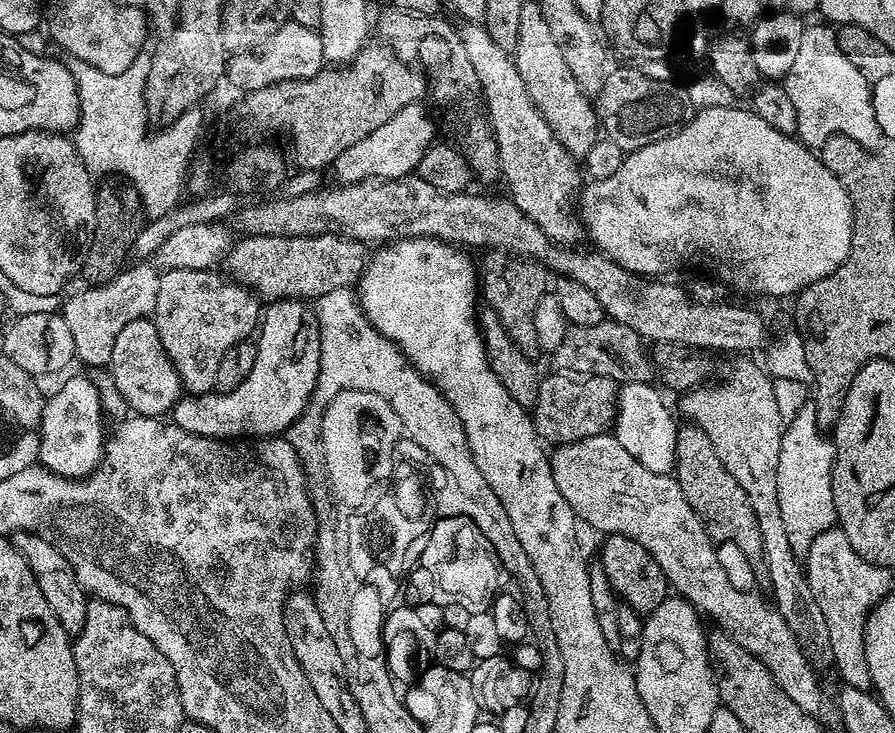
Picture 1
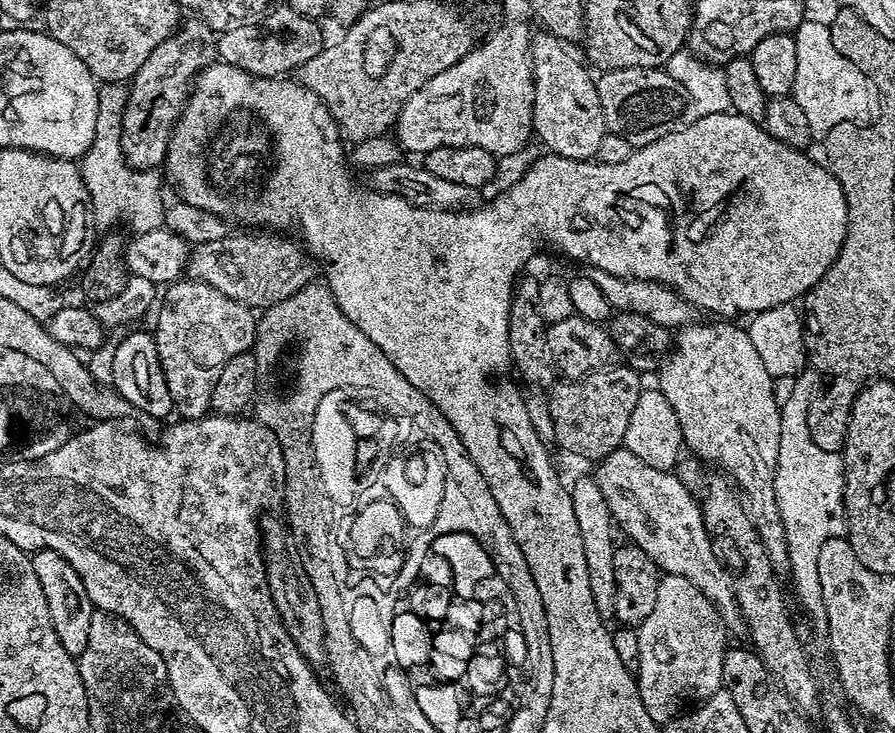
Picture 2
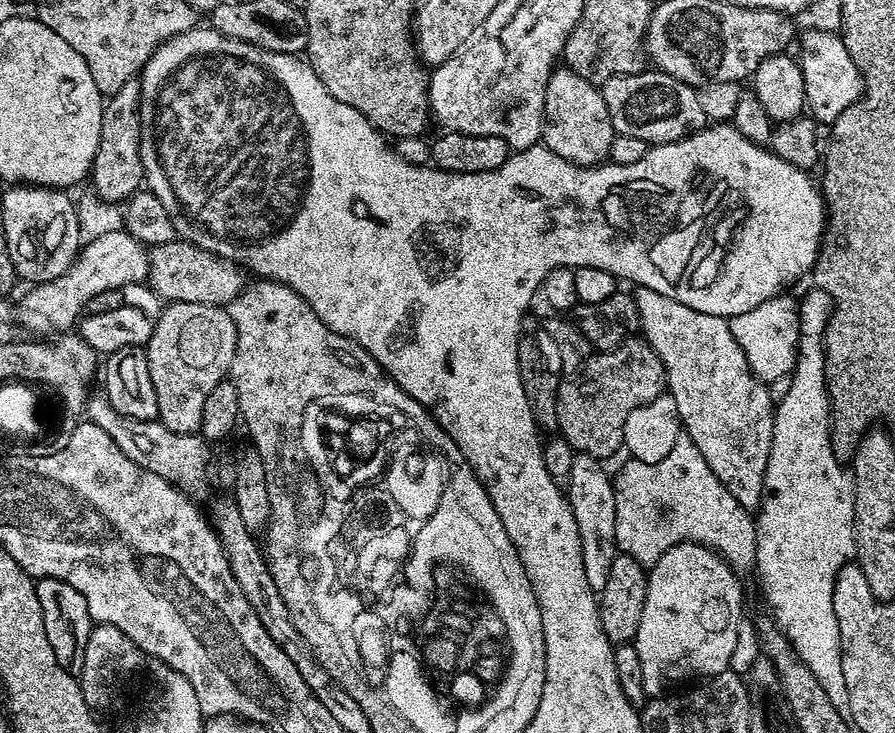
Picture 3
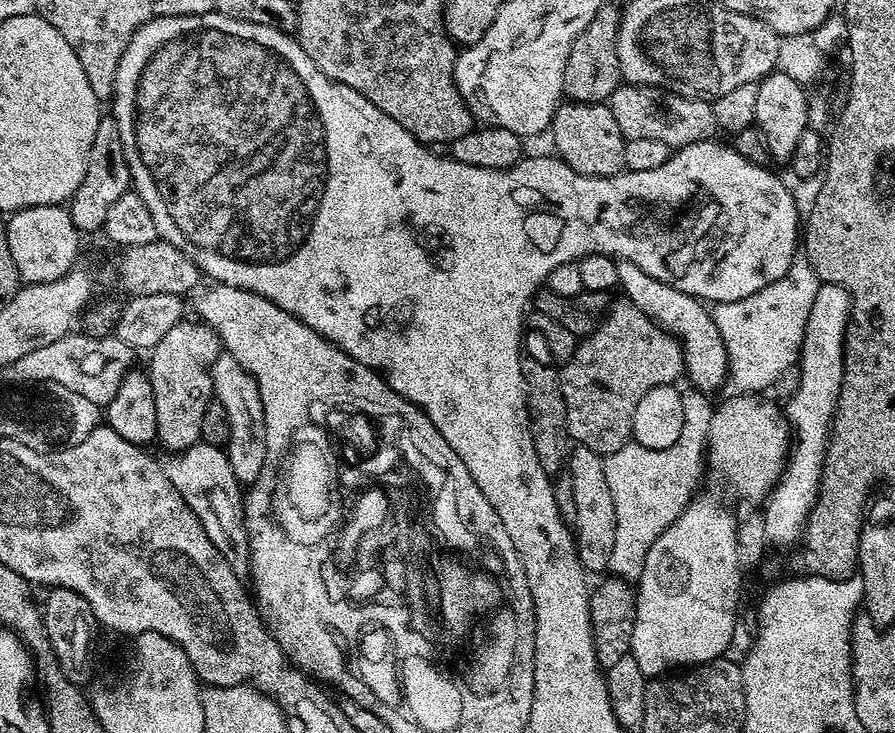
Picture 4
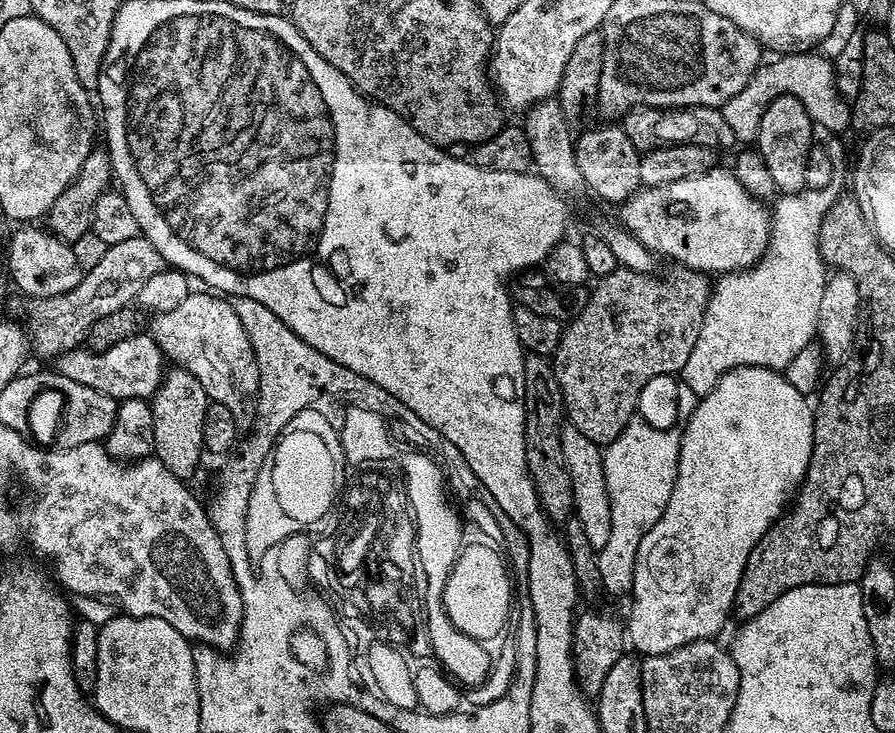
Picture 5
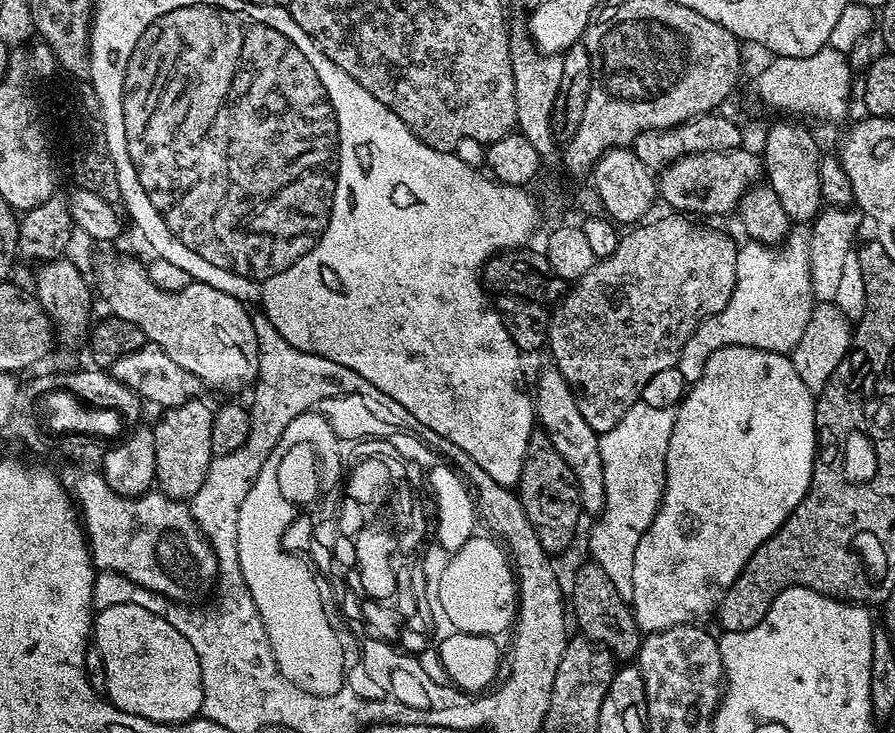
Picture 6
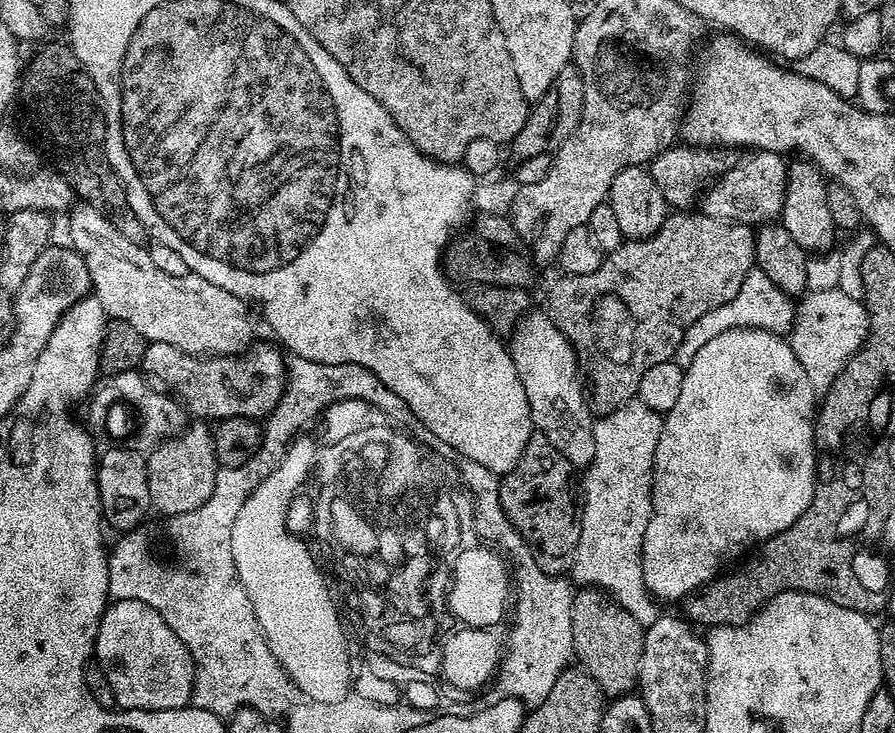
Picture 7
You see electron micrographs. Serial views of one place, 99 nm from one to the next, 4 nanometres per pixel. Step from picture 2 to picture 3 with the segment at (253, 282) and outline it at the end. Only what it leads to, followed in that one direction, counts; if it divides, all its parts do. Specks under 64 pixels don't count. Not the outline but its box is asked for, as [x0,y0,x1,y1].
[147,238,246,306]

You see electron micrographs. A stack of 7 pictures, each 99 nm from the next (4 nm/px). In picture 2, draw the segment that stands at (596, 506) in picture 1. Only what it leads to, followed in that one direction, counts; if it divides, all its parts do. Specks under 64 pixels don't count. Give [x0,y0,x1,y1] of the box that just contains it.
[594,446,746,634]

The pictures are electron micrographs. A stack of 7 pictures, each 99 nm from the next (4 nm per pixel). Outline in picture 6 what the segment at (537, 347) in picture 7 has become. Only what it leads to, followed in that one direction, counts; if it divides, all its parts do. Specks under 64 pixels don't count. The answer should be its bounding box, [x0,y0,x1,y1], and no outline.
[534,366,606,514]

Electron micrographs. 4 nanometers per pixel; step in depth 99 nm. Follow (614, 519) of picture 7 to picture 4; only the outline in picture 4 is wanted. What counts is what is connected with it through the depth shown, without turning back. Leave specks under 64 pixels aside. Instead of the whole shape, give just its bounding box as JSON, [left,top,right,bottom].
[603,391,713,582]

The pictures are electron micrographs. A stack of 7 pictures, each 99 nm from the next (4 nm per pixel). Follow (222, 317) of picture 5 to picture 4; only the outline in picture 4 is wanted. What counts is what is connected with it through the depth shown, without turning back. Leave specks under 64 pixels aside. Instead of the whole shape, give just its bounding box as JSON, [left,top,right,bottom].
[211,354,265,486]

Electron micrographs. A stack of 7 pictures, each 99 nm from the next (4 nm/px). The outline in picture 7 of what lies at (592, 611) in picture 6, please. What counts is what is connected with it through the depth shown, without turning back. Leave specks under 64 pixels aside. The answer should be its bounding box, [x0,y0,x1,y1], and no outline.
[571,587,644,697]

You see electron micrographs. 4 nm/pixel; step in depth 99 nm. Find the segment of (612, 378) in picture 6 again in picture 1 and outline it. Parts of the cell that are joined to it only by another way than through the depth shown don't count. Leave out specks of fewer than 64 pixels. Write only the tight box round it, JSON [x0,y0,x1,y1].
[530,375,617,446]

